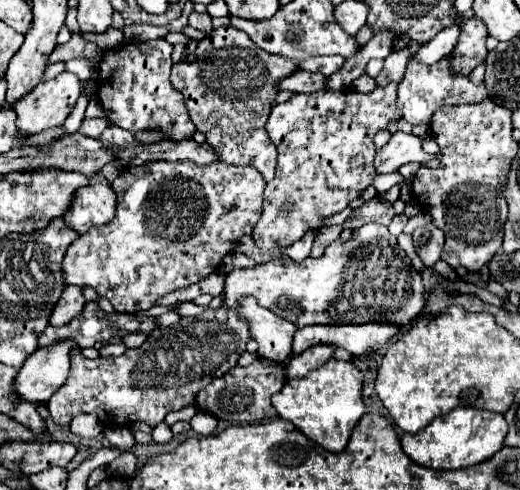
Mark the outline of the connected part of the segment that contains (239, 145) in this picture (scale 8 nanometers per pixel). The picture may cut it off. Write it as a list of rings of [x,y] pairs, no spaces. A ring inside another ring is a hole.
[[[230,25],[214,29],[204,41],[198,43],[194,53],[196,53],[196,61],[176,63],[172,67],[172,77],[170,77],[172,85],[184,95],[184,103],[188,107],[188,115],[192,123],[196,125],[198,131],[206,135],[206,141],[218,151],[220,161],[234,163],[234,165],[252,165],[264,175],[266,181],[272,181],[274,169],[276,169],[276,147],[270,141],[268,133],[264,131],[264,125],[270,115],[270,103],[274,101],[274,95],[276,95],[274,83],[280,77],[290,75],[298,67],[290,59],[262,51],[250,41],[250,37],[244,31],[238,31]],[[198,87],[208,87],[208,93],[198,97]]]

